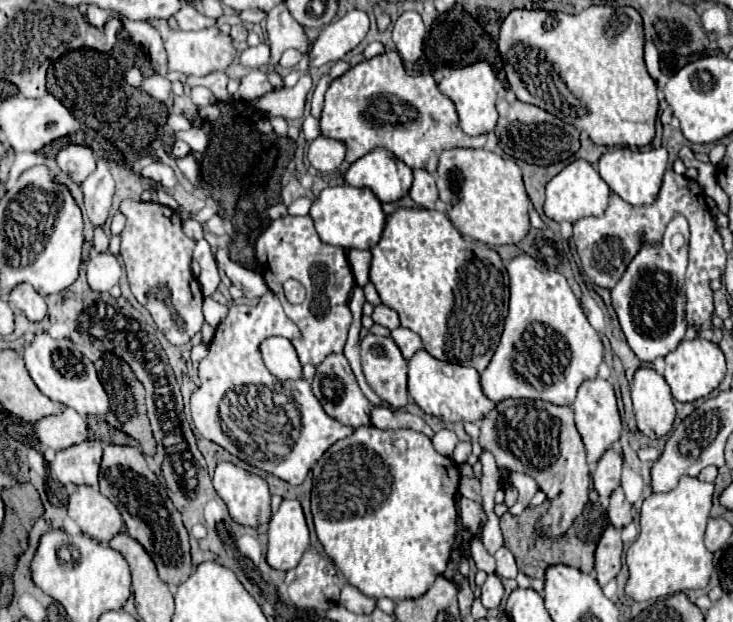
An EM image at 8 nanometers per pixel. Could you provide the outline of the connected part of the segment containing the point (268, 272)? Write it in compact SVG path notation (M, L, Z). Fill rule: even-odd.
M283 216L275 220L255 244L257 262L269 290L281 300L285 314L303 332L301 340L293 340L301 364L319 366L323 358L331 352L343 352L347 342L347 332L351 326L349 294L355 286L347 254L339 246L323 244L315 232L313 220L309 216ZM285 280L299 280L307 288L307 300L293 306L283 296Z

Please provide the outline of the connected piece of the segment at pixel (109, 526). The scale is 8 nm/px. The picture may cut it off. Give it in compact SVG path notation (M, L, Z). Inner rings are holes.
M77 486L69 496L69 516L79 524L83 534L97 542L109 542L121 526L119 510L95 486Z

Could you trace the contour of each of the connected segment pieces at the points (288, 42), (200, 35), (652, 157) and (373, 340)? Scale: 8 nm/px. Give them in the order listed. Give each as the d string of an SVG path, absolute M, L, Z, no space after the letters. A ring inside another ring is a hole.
M285 2L277 4L267 14L267 36L271 46L271 62L269 62L271 66L279 64L279 56L287 48L297 48L299 52L309 50L309 42L303 32L303 26L297 24L297 20L289 14Z
M147 20L147 24L151 24L159 32L159 36L163 38L165 50L169 54L169 70L193 74L193 76L205 76L213 70L227 68L235 56L231 38L219 34L217 28L205 28L199 32L183 32L183 30L171 28L167 20Z
M611 148L605 152L599 162L599 174L611 188L611 192L619 194L629 204L651 204L661 188L661 178L667 168L667 150L651 148L651 150L639 150L639 148Z
M367 334L361 338L361 366L373 392L393 408L403 408L407 398L407 364L393 338Z

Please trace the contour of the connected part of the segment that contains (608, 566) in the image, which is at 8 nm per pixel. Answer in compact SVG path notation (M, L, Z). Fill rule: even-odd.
M607 526L595 550L595 572L597 572L597 582L601 586L619 574L621 554L623 554L623 542L621 542L619 530L615 530L613 526Z

